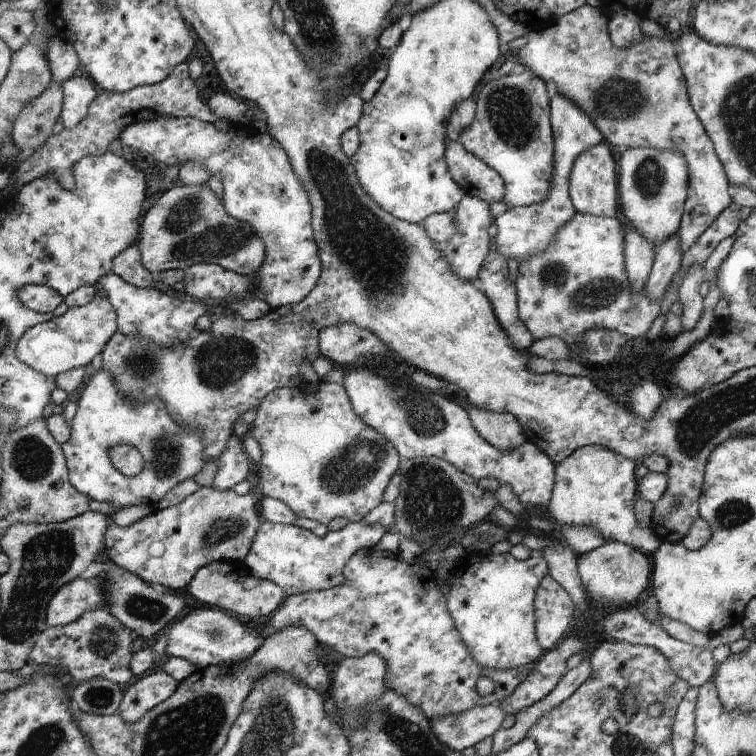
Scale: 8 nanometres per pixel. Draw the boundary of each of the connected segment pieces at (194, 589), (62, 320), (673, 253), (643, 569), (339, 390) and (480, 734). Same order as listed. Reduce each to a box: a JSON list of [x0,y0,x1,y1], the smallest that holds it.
[[188,561,288,619],[15,294,116,377],[645,235,683,300],[577,541,651,608],[247,378,401,524],[431,706,507,753]]

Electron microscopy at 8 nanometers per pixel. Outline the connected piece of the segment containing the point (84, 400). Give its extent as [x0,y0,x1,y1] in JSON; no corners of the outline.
[61,370,205,512]

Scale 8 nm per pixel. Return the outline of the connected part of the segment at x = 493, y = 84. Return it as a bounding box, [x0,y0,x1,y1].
[460,69,555,207]

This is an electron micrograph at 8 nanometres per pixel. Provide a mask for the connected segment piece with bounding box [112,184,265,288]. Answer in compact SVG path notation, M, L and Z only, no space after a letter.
M171 186L165 191L154 206L152 206L140 220L141 227L136 244L118 253L112 261L112 270L123 281L131 285L144 288L152 286L154 275L168 269L187 269L200 262L220 265L239 275L253 278L263 263L265 246L261 238L247 222L233 219L223 207L221 200L211 191L212 186Z

